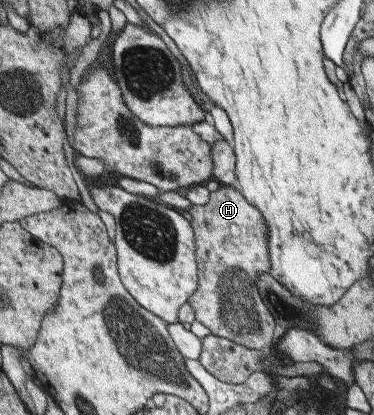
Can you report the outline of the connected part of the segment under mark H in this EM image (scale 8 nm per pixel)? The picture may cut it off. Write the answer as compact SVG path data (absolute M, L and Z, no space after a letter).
M221 185L210 194L206 205L188 209L197 234L197 258L200 269L200 287L190 299L195 319L205 324L211 333L229 339L253 350L269 350L275 346L280 329L267 303L262 303L256 291L256 275L270 271L268 261L267 225L261 210L254 206L236 185Z

